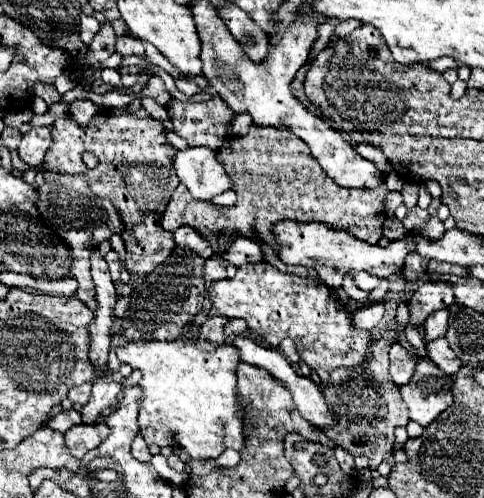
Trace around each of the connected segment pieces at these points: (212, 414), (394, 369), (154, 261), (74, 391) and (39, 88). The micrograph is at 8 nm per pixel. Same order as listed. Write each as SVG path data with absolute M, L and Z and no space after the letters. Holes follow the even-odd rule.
M188 326L184 328L182 336L172 342L138 342L138 344L124 344L116 348L116 356L120 362L130 364L132 368L142 370L140 386L144 390L144 400L138 416L140 434L148 444L156 446L182 446L188 450L192 458L218 458L226 448L244 450L246 446L246 422L244 418L250 412L250 404L240 404L236 396L236 368L242 362L240 352L236 352L236 346L222 344L214 352L200 352L196 348L198 334L192 336L190 342L184 342Z
M394 342L390 348L390 376L394 384L396 386L408 384L408 380L414 374L414 366L416 366L416 358L408 350L404 350L398 342Z
M102 108L98 112L98 118L88 128L80 128L70 118L56 120L52 126L52 140L54 142L52 142L50 150L46 152L44 168L52 170L52 172L60 172L60 174L84 174L88 178L92 192L98 194L100 198L108 198L118 208L118 214L124 224L124 232L122 232L122 240L126 246L124 264L126 264L130 276L144 278L144 276L148 276L148 272L154 272L164 260L168 260L168 254L174 252L176 242L172 240L174 234L166 232L160 226L160 216L162 216L174 188L178 186L178 176L176 176L176 170L172 168L172 156L174 156L172 150L174 148L166 142L164 134L162 134L162 124L154 122L146 110L128 112L126 108ZM84 150L90 150L92 154L98 156L96 168L92 168L92 170L86 168L86 164L82 162Z
M82 384L82 386L76 386L76 388L70 388L68 392L68 400L70 402L78 402L78 404L86 404L90 400L90 384Z
M36 84L36 96L40 96L48 106L60 102L60 94L56 88L52 86L44 86L44 84Z

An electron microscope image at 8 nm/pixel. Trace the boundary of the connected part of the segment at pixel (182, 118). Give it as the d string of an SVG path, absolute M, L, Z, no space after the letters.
M218 94L202 102L172 100L166 110L178 136L190 146L208 146L212 150L224 144L224 134L234 118L232 110Z

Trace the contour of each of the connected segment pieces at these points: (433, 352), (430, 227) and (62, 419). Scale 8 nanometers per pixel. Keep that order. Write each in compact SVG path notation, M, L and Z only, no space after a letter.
M446 338L432 340L432 342L428 344L428 356L430 356L430 360L432 360L438 368L442 368L446 374L456 374L458 368L462 366L462 362L458 360L458 356L450 350Z
M430 218L428 224L426 224L422 230L412 230L412 232L420 232L420 234L424 234L426 238L436 240L436 238L440 238L440 236L444 234L444 224L440 222L440 218Z
M62 410L60 414L48 418L46 426L52 428L52 430L58 430L58 432L66 432L68 428L72 428L74 424L82 424L82 418L80 418L80 412L78 410Z

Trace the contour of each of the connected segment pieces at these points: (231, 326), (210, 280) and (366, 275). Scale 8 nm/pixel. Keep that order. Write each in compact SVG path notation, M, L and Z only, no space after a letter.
M236 318L236 320L230 320L230 322L224 326L224 334L226 334L228 338L234 338L234 336L242 334L246 328L248 328L248 324L246 324L244 320Z
M216 256L208 258L204 262L204 282L210 286L210 284L214 284L216 280L222 280L222 278L226 278L226 268L220 264L220 260Z
M356 272L354 280L356 280L356 286L364 292L372 292L378 286L378 278L374 278L370 272Z

